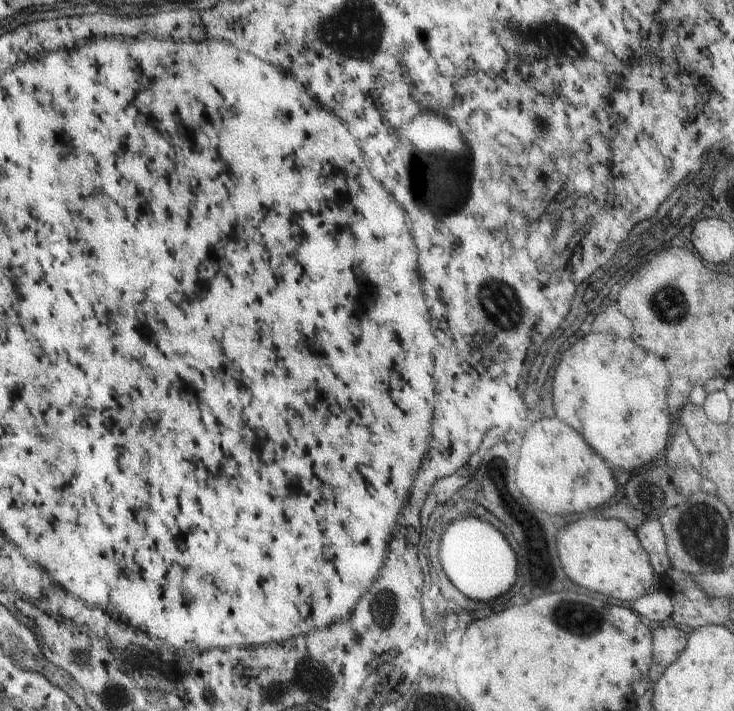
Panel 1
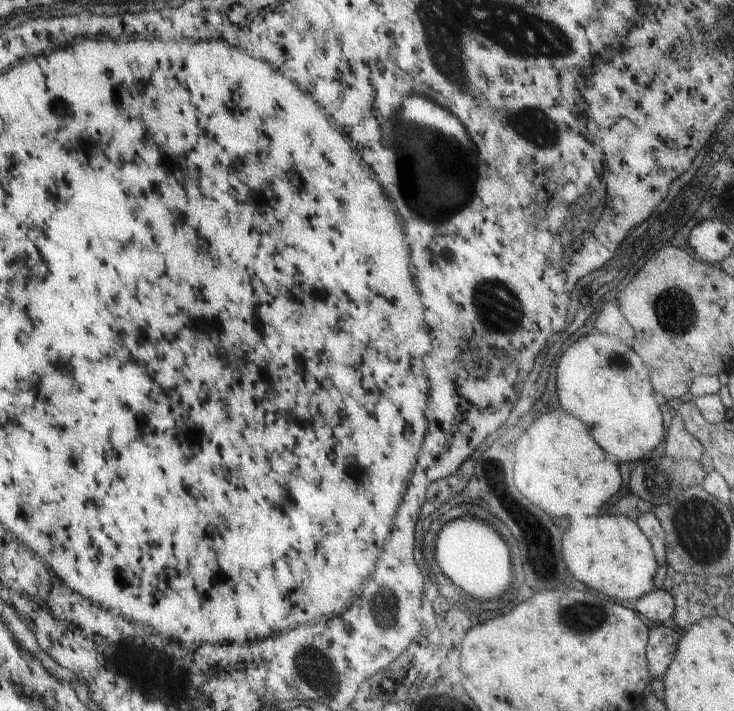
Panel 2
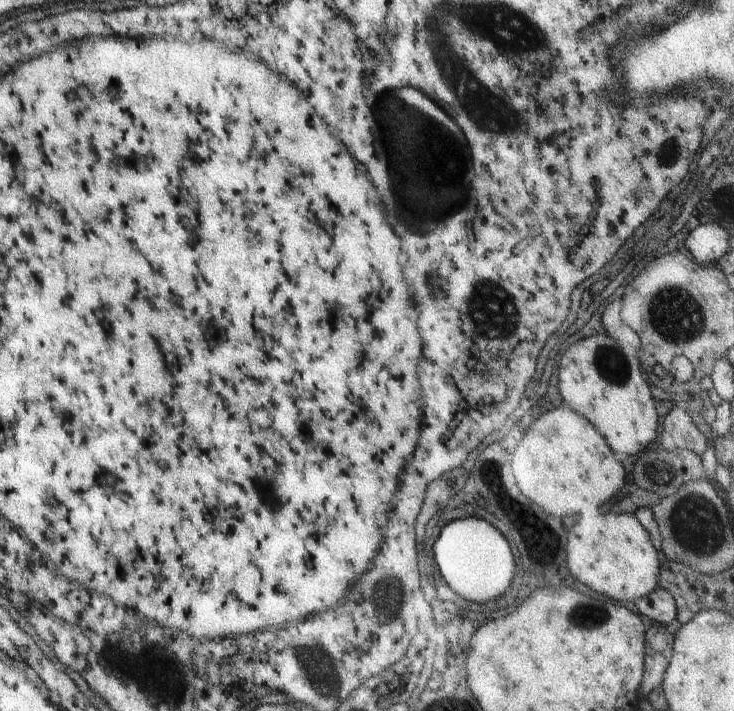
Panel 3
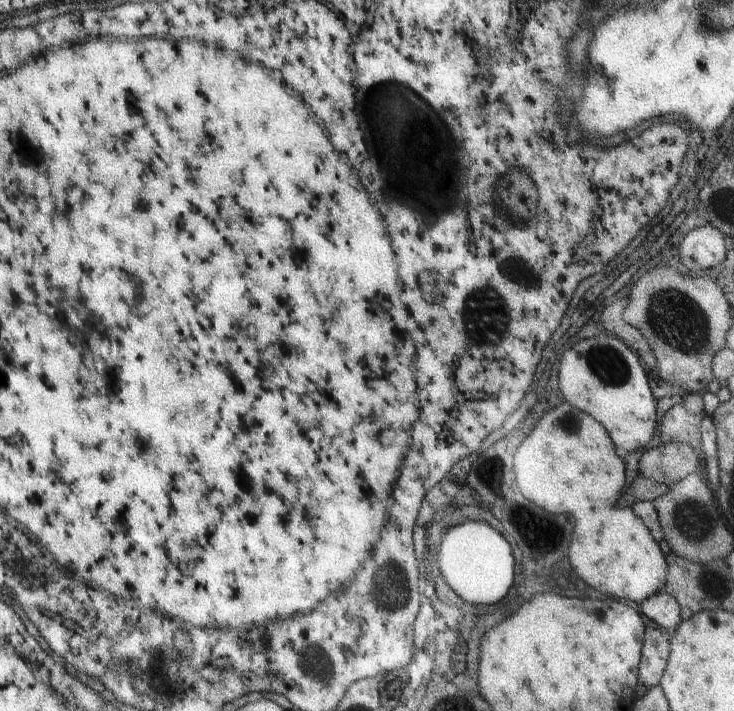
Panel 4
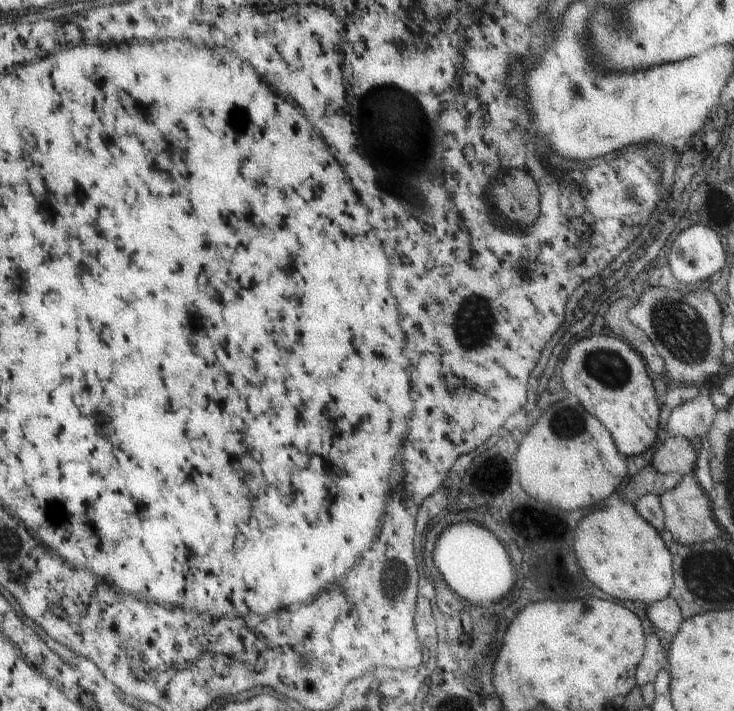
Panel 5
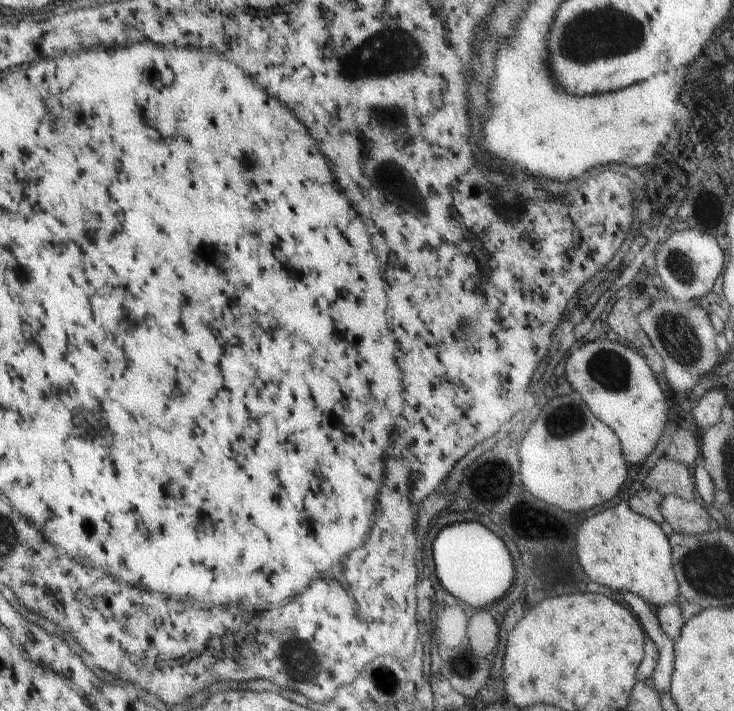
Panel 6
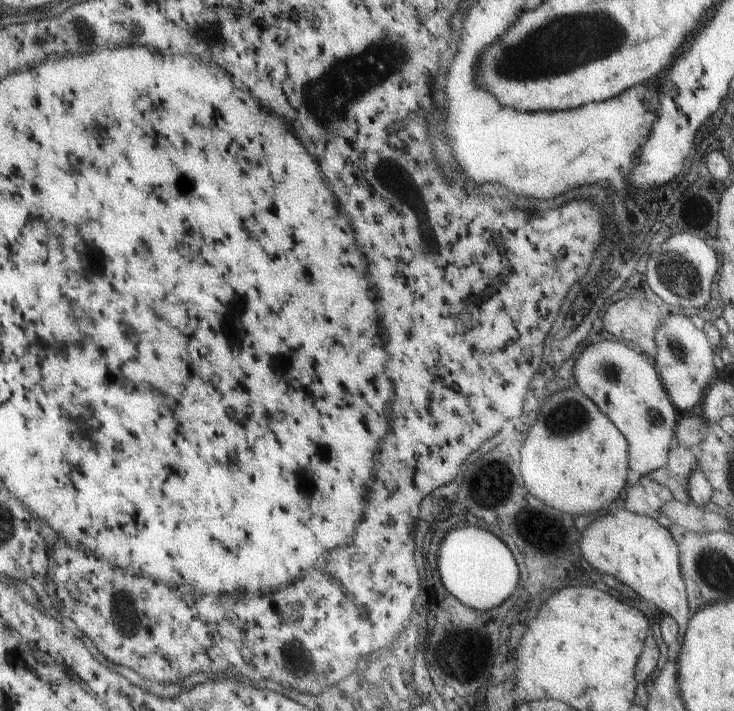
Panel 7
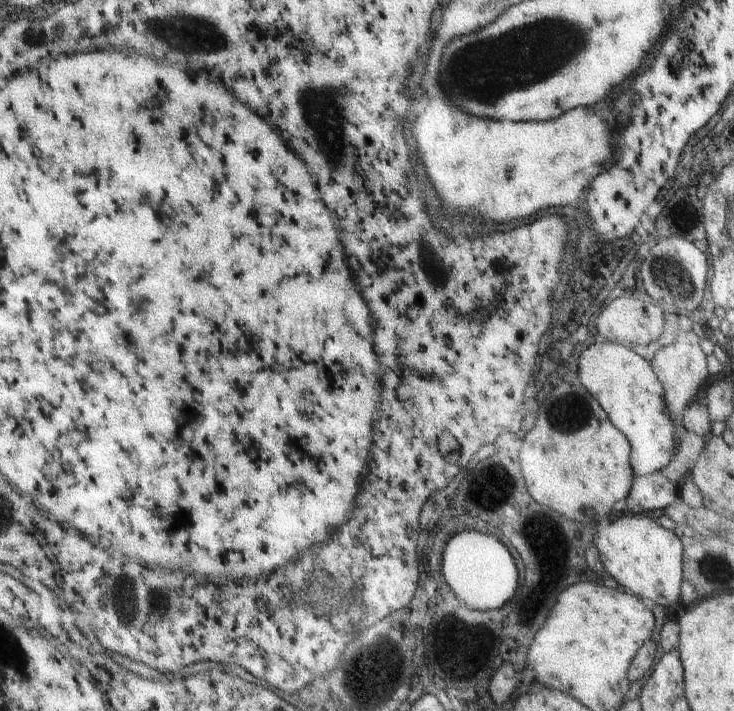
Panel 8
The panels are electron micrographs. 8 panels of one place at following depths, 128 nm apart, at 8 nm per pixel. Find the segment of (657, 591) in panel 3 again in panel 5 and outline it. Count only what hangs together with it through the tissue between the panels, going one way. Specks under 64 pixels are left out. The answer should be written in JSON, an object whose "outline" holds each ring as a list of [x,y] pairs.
{"outline":[[[669,595],[645,605],[645,616],[657,630],[672,635],[677,632],[683,620],[679,606]]]}

